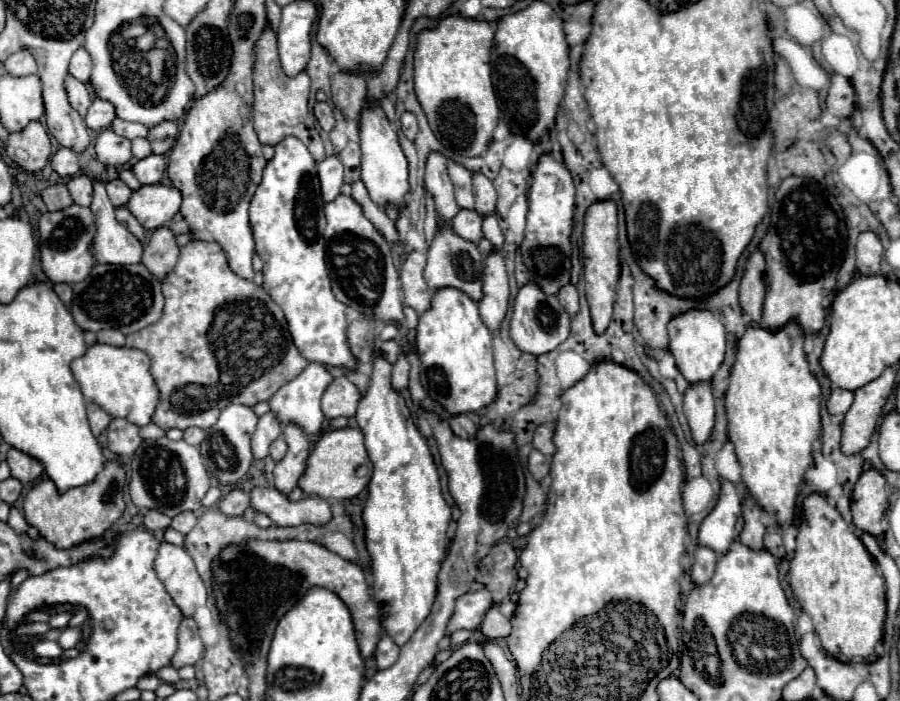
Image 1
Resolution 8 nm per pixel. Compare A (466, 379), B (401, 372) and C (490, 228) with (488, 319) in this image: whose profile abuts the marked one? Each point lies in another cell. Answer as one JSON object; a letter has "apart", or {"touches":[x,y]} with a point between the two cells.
{"A":{"touches":[482,320]},"B":"apart","C":{"touches":[491,246]}}

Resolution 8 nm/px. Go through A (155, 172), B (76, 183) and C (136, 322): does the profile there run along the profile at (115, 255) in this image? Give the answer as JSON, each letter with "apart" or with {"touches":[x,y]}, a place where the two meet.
{"A":"apart","B":{"touches":[91,193]},"C":{"touches":[118,264]}}

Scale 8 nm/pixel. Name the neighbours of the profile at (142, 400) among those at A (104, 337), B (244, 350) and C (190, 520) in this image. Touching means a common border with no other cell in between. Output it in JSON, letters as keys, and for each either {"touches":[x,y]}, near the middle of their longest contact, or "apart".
{"A":{"touches":[111,345]},"B":{"touches":[151,374]},"C":"apart"}

